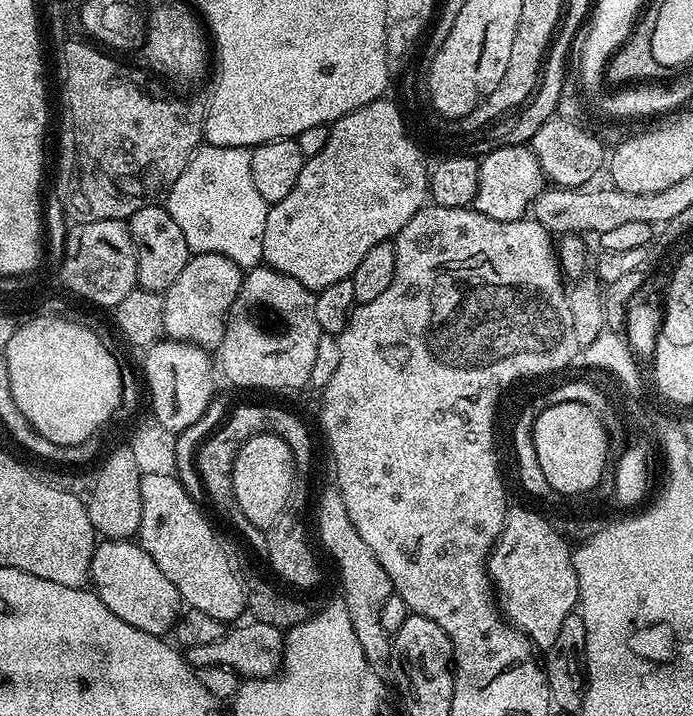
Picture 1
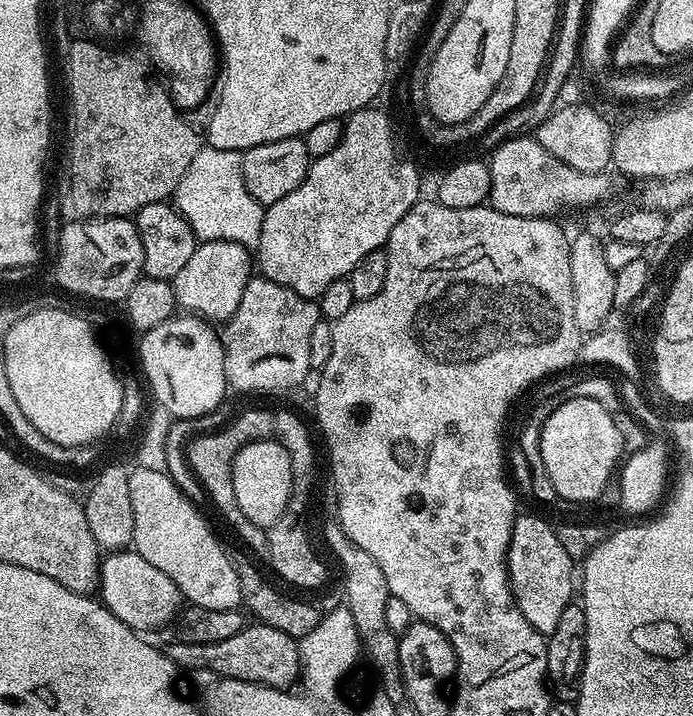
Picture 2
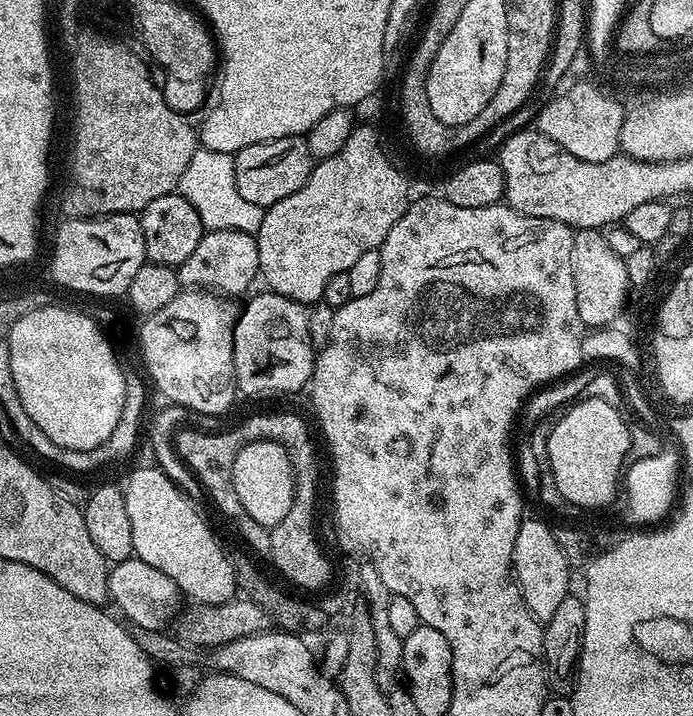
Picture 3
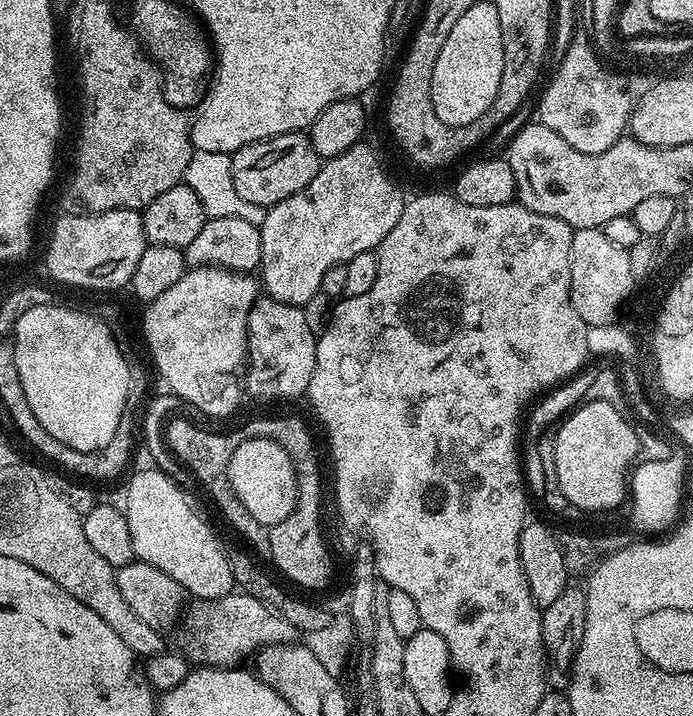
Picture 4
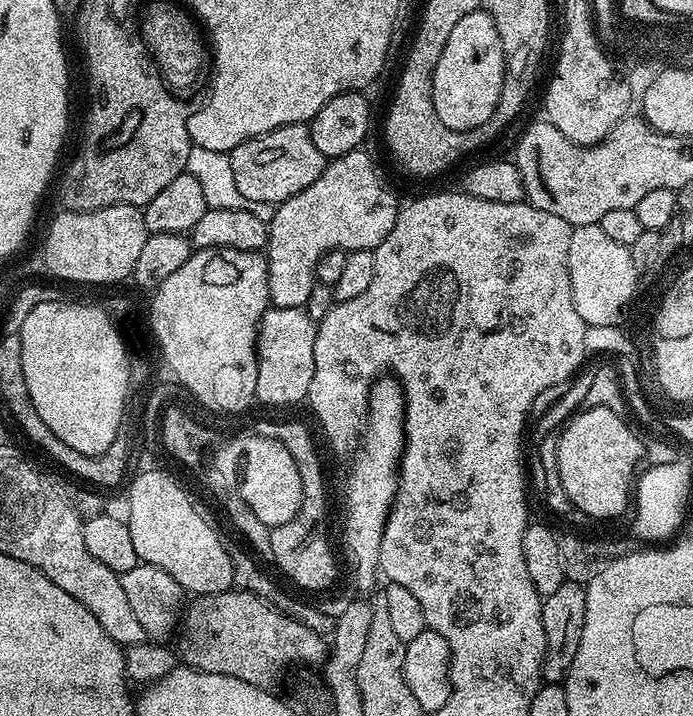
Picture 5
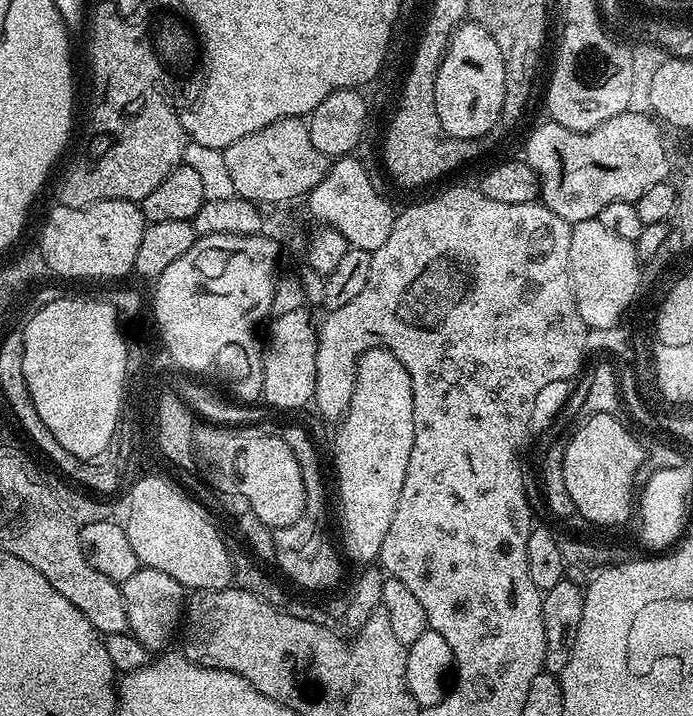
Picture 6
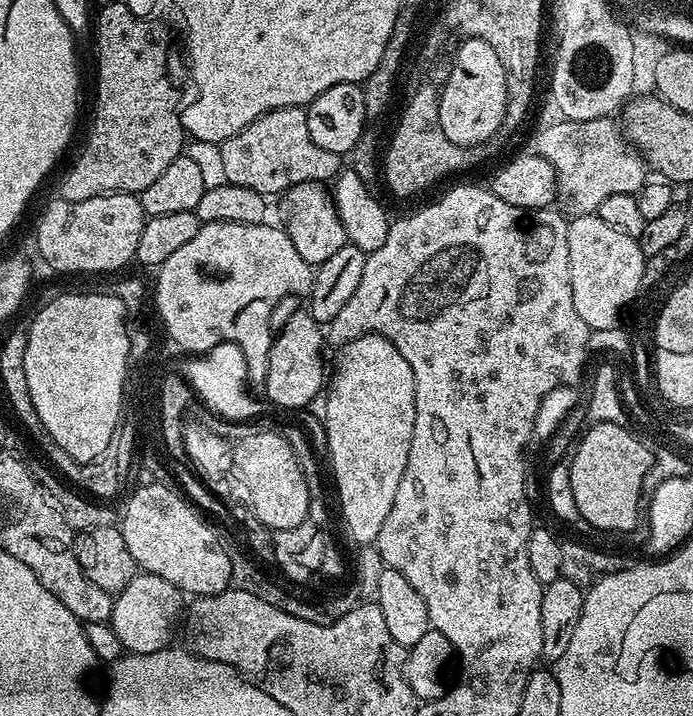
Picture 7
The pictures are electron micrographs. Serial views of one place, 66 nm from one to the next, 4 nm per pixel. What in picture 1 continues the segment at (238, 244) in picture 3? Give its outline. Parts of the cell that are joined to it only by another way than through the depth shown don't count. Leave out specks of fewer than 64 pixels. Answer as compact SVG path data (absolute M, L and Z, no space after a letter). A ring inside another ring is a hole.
M209 252L195 253L186 262L186 266L182 266L182 274L178 274L167 292L163 293L167 339L185 340L186 343L197 344L205 350L215 349L224 336L228 313L234 306L242 281L244 272L230 258Z

